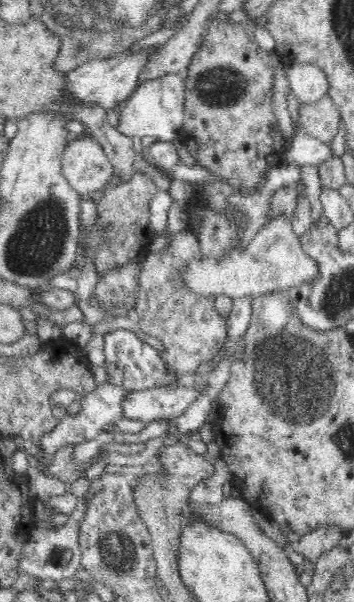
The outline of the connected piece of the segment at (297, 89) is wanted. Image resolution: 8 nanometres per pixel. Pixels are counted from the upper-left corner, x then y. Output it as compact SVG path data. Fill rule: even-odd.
M293 63L285 68L292 92L301 103L315 103L329 92L325 71L311 63Z

